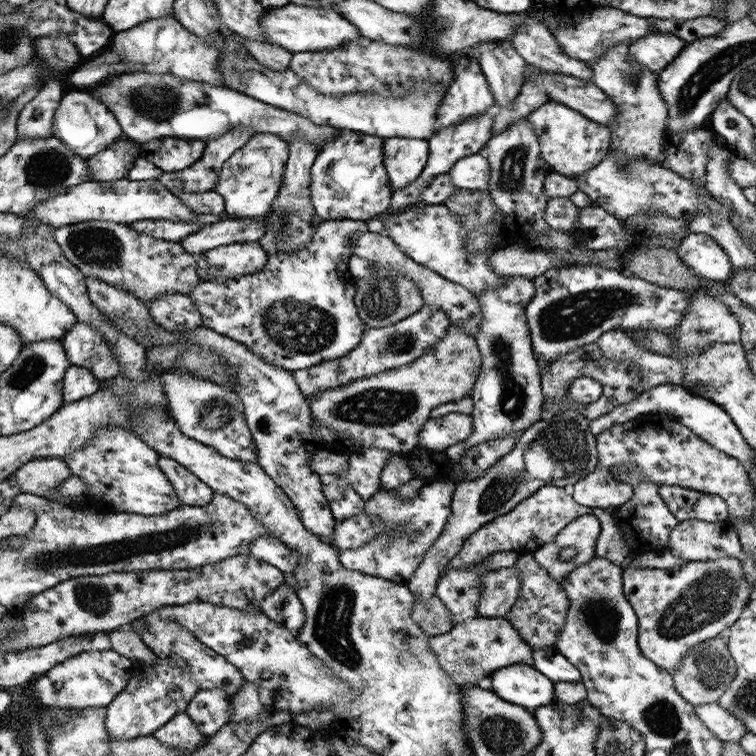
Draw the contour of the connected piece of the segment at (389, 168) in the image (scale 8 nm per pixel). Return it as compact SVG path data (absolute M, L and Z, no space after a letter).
M390 137L383 140L384 166L392 189L414 184L429 157L427 140Z

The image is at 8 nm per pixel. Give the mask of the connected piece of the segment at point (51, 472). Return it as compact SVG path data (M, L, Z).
M51 457L37 459L18 467L10 479L26 494L53 500L54 497L57 498L57 488L68 475L68 467L63 458Z

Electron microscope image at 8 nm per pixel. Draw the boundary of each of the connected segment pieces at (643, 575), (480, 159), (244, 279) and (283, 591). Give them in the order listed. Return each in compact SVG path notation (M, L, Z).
M725 556L718 560L688 561L675 569L623 569L623 593L638 617L638 646L642 655L673 676L677 692L692 707L717 703L738 676L738 667L719 634L747 613L746 602L753 586L744 578L741 559Z
M478 152L458 160L447 176L455 188L466 191L486 190L490 181L490 169L489 160Z
M336 220L336 221L322 221L312 235L312 241L306 243L300 251L296 253L276 253L270 255L268 262L264 268L264 272L254 272L254 274L241 275L235 278L220 278L218 280L200 280L194 287L194 290L190 294L190 298L194 301L198 312L200 312L200 318L202 318L202 324L204 327L210 328L220 334L243 344L248 347L258 357L272 363L273 365L284 368L284 370L297 371L304 370L316 366L325 360L334 360L336 358L342 358L346 356L353 348L356 348L360 344L363 332L367 329L366 325L362 323L362 318L357 312L354 302L356 283L350 272L348 263L352 254L352 246L350 243L354 241L354 235L357 232L367 232L368 228L366 221L356 220Z
M285 584L266 595L262 601L261 610L270 620L293 632L302 628L305 621L302 602L296 591Z

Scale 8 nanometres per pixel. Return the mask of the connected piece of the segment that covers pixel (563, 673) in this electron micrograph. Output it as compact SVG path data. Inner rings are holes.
M546 647L533 652L533 668L554 683L576 683L581 674L566 657L557 652L557 647Z

